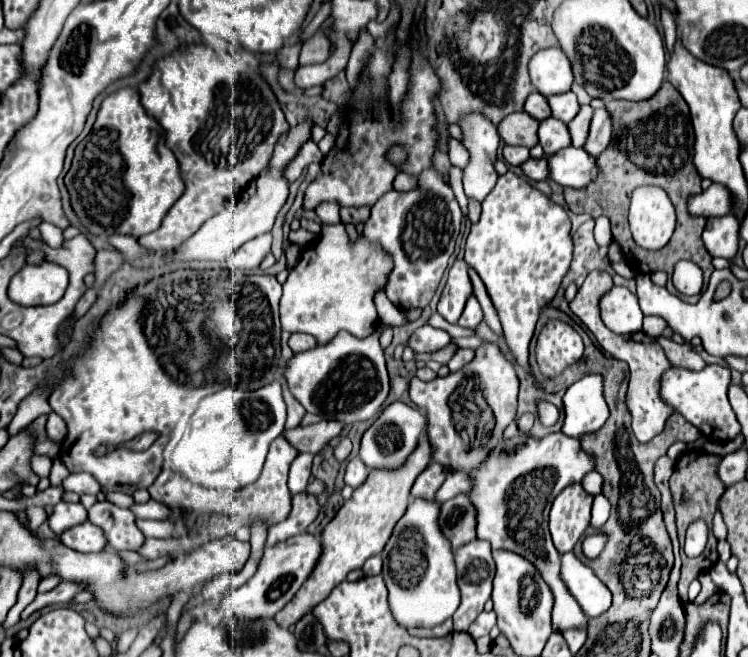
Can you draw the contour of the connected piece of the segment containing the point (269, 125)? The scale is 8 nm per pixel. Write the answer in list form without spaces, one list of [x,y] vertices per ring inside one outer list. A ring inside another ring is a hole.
[[[198,44],[160,60],[152,76],[144,84],[140,84],[140,102],[144,110],[162,126],[166,144],[174,152],[180,164],[182,180],[186,184],[184,194],[168,210],[160,228],[138,238],[140,246],[150,250],[178,248],[184,240],[196,234],[208,218],[220,214],[230,204],[236,204],[246,184],[266,168],[268,160],[272,158],[272,150],[278,136],[284,134],[290,126],[270,86],[258,74],[258,66],[260,62],[256,60],[256,56],[252,56],[252,52],[228,52],[226,48]]]

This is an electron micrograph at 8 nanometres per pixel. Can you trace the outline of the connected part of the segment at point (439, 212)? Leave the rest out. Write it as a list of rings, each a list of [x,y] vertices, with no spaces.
[[[432,166],[416,176],[418,186],[408,192],[386,192],[372,206],[372,214],[364,224],[364,236],[374,238],[394,258],[394,270],[388,278],[388,300],[406,308],[426,308],[436,294],[448,258],[454,252],[456,238],[462,226],[462,212],[452,188],[442,180],[442,174]]]

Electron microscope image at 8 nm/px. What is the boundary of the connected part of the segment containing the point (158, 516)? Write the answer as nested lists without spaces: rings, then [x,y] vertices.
[[[154,500],[146,504],[134,504],[130,510],[136,514],[136,518],[148,518],[148,520],[166,520],[172,516],[172,510],[168,506],[158,504]]]

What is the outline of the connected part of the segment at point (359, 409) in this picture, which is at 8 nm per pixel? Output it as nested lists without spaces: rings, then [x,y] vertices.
[[[376,328],[366,338],[354,338],[348,332],[338,332],[328,344],[294,354],[286,366],[280,366],[280,374],[288,384],[290,394],[306,408],[306,412],[318,414],[324,420],[336,420],[344,424],[376,418],[390,390],[384,352],[378,342],[382,328]]]

